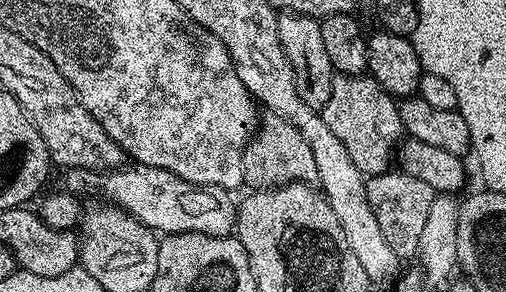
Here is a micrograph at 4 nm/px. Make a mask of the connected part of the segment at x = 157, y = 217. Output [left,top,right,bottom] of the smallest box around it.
[66,163,237,235]

